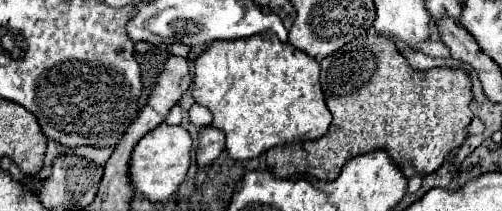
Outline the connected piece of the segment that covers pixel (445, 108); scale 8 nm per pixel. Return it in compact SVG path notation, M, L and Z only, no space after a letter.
M367 34L345 44L329 58L321 60L321 86L325 102L333 114L329 132L315 142L299 142L275 146L267 152L267 168L279 178L297 174L309 174L323 182L331 182L339 176L343 164L355 156L373 150L385 150L391 160L401 168L403 176L427 176L435 172L453 148L459 148L467 138L467 126L473 120L471 112L471 78L463 70L431 68L415 72L399 54L395 42L381 34Z

